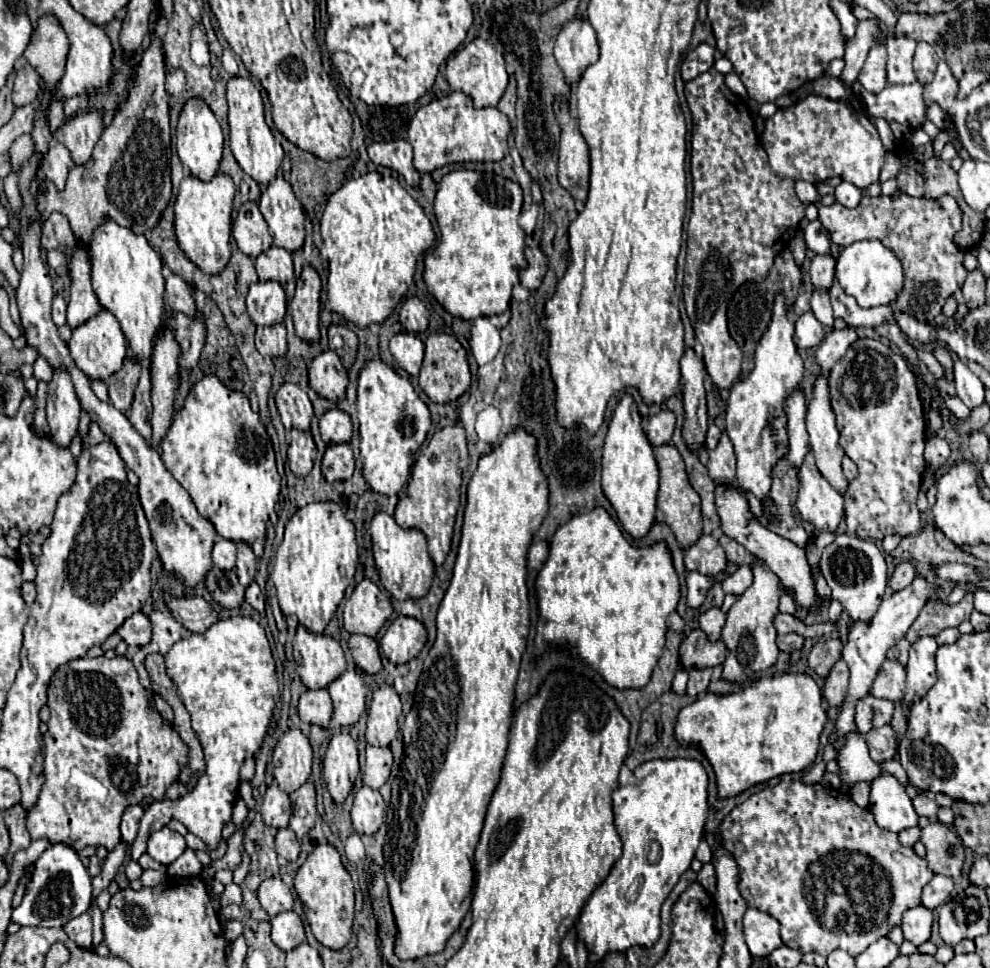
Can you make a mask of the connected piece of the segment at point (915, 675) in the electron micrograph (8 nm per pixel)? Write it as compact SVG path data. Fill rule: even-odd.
M920 637L910 647L910 659L906 665L906 697L904 703L918 701L934 683L936 683L936 667L934 653L938 643L934 637Z

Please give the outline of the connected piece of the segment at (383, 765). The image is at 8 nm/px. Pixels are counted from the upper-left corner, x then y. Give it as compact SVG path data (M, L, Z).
M366 745L366 761L364 761L364 771L362 771L362 783L380 789L390 775L392 767L392 751L388 747L372 747Z

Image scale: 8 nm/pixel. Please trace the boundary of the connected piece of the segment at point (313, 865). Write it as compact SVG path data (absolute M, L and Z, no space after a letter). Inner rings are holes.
M330 843L316 845L304 865L298 869L294 877L294 889L304 905L304 915L314 937L330 949L342 949L350 941L354 919L354 885L350 873L342 865L336 847L332 847Z

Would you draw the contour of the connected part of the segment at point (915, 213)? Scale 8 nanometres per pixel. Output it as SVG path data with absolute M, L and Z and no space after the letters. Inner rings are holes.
M904 193L900 197L864 195L860 205L854 209L840 203L832 203L830 207L818 205L818 219L836 245L848 247L862 239L880 239L888 249L892 249L904 267L904 289L894 305L920 321L934 323L942 313L946 297L960 289L968 275L962 265L964 251L952 243L954 233L962 225L962 215L956 199L950 195L942 195L940 199L916 199Z

